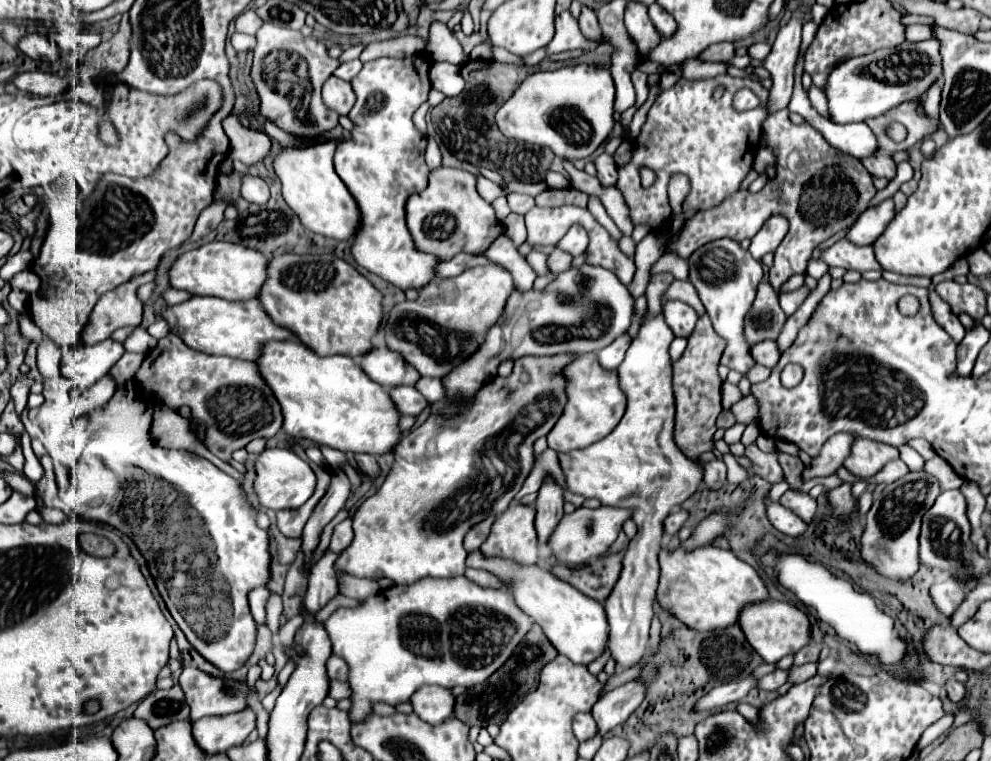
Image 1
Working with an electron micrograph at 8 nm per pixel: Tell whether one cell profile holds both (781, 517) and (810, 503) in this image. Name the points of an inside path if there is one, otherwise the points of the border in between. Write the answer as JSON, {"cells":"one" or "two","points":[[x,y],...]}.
{"cells":"two","points":[[778,503],[781,504],[781,506],[784,506],[785,508],[791,510],[791,512],[797,514],[797,516],[800,516],[808,525]]}

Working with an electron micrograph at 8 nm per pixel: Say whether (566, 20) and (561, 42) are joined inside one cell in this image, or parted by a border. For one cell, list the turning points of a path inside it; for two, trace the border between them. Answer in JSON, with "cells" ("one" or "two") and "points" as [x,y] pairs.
{"cells":"one","points":[[567,31]]}

